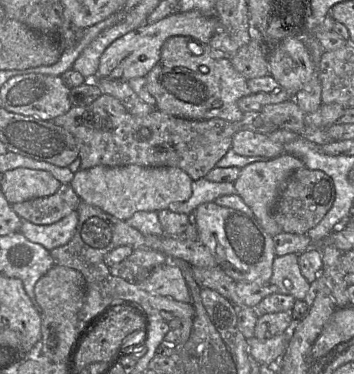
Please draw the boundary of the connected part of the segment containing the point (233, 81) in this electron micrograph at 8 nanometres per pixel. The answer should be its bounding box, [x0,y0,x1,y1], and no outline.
[146,36,250,123]

